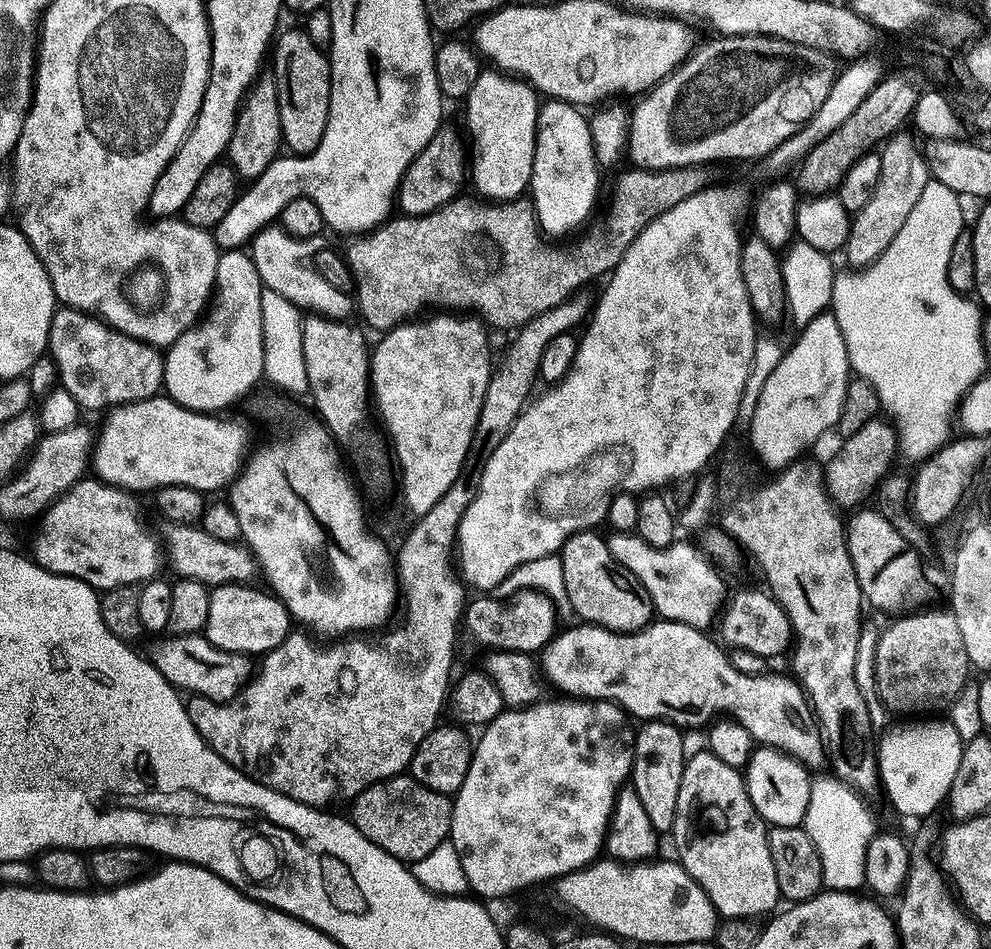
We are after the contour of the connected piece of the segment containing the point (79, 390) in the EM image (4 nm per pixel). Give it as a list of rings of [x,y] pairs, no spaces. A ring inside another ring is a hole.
[[[75,308],[57,311],[52,324],[50,356],[56,359],[58,384],[80,404],[81,409],[133,404],[161,395],[164,361],[153,345],[118,332],[111,324]]]

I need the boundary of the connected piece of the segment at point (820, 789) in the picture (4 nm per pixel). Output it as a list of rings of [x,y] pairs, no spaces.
[[[824,776],[821,780],[820,777],[813,779],[810,810],[806,810],[802,826],[810,834],[814,846],[818,846],[818,854],[822,858],[825,889],[829,892],[859,893],[866,885],[866,850],[870,850],[870,842],[877,836],[878,827],[876,828],[876,820],[872,817],[871,810],[864,805],[865,797],[845,784],[843,779],[832,776]]]

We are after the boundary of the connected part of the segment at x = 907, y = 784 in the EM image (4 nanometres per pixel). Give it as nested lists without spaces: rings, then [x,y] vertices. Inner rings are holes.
[[[924,718],[919,722],[904,722],[901,728],[895,728],[895,726],[889,727],[887,731],[883,733],[882,739],[878,744],[878,755],[880,757],[880,778],[882,781],[883,791],[888,791],[888,800],[901,812],[904,816],[909,816],[910,819],[916,820],[919,816],[928,816],[924,818],[932,818],[932,815],[936,811],[945,807],[950,790],[954,786],[954,778],[958,775],[958,766],[962,766],[962,754],[964,753],[964,745],[966,743],[965,737],[960,737],[960,732],[952,724],[947,724],[946,721],[940,720],[944,718]]]

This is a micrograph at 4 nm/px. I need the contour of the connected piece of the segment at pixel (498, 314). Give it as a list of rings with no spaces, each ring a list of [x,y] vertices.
[[[703,167],[698,168],[675,168],[673,172],[645,172],[641,170],[631,170],[625,174],[621,180],[617,190],[616,198],[612,202],[612,217],[608,222],[608,236],[604,232],[600,232],[597,236],[588,236],[576,248],[576,256],[572,252],[566,252],[560,248],[555,248],[555,243],[549,242],[544,233],[540,230],[540,224],[536,220],[536,209],[528,198],[513,200],[511,203],[485,202],[480,198],[474,200],[464,200],[465,198],[457,198],[452,203],[447,204],[442,210],[438,210],[429,216],[410,216],[407,218],[392,218],[383,226],[361,235],[359,238],[353,239],[352,244],[348,248],[348,264],[352,267],[352,276],[356,279],[356,292],[354,291],[355,303],[358,305],[358,312],[364,315],[364,320],[372,328],[377,328],[380,334],[387,334],[393,328],[400,327],[405,322],[412,322],[421,314],[427,313],[429,310],[451,310],[456,314],[475,314],[485,325],[496,328],[512,328],[511,330],[519,330],[524,325],[529,324],[531,320],[536,320],[542,314],[546,314],[550,310],[554,310],[558,306],[562,306],[569,296],[573,295],[577,290],[583,289],[584,284],[588,284],[591,280],[596,280],[599,276],[607,277],[620,264],[620,260],[628,252],[629,246],[639,238],[642,230],[646,230],[646,226],[650,226],[658,218],[662,218],[662,214],[666,214],[670,210],[674,210],[674,206],[682,206],[682,202],[686,202],[686,198],[694,198],[699,192],[704,191],[709,187],[710,180]]]

